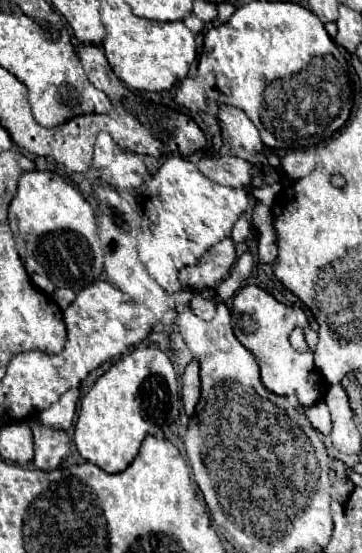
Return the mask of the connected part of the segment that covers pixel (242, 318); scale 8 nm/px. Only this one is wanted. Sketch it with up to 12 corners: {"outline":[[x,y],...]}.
{"outline":[[246,285],[233,296],[233,332],[255,356],[263,386],[323,398],[313,348],[295,352],[307,316]]}

